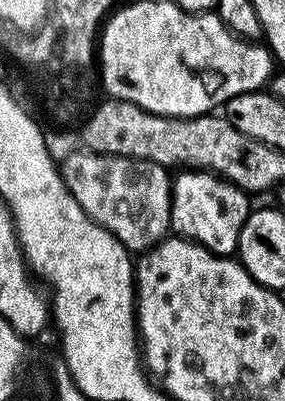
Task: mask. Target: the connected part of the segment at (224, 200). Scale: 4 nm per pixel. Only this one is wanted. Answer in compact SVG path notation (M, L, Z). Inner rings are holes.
M181 170L172 177L172 182L170 229L178 237L203 245L216 256L232 257L237 251L239 230L243 230L243 222L251 211L250 197L241 188L211 172Z

